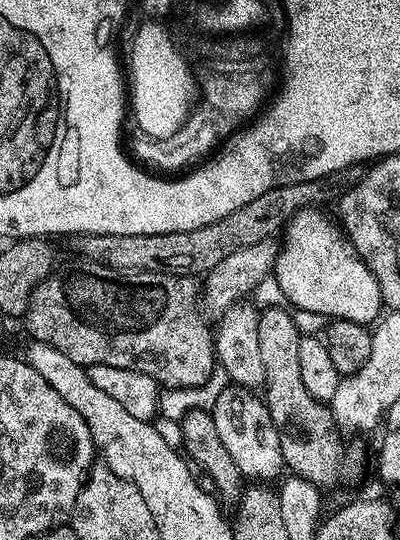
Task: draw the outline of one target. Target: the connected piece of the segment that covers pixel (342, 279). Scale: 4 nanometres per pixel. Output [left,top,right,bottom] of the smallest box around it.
[274,207,384,326]

